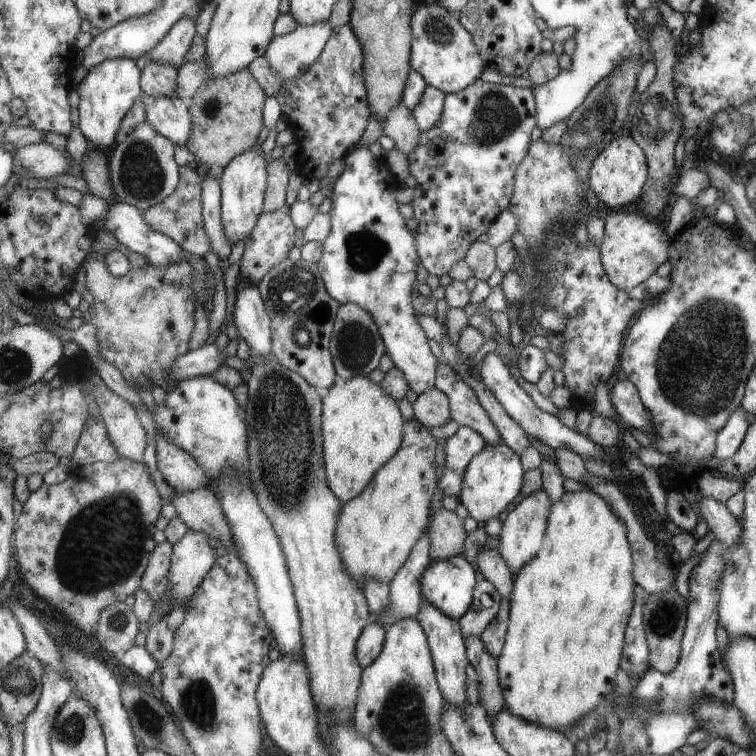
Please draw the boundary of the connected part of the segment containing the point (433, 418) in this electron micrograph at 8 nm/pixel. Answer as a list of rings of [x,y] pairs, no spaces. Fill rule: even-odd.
[[[437,388],[421,393],[412,402],[415,419],[429,429],[439,428],[450,420],[448,398]]]

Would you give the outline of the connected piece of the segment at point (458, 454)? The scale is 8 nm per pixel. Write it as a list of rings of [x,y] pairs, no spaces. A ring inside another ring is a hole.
[[[459,426],[453,436],[444,440],[442,449],[444,461],[438,489],[445,496],[455,496],[458,500],[463,474],[473,456],[484,448],[486,442],[482,435],[472,428]]]

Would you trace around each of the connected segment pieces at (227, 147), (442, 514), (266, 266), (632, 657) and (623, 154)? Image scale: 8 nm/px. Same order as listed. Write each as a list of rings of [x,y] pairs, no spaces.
[[[247,68],[219,79],[211,79],[195,91],[187,104],[192,126],[184,146],[193,154],[200,167],[207,166],[220,171],[231,158],[255,144],[263,124],[263,100],[265,94]]]
[[[442,506],[432,512],[426,536],[429,539],[430,562],[461,555],[466,537],[463,522],[455,516],[455,512],[449,512]]]
[[[287,204],[277,210],[260,214],[244,242],[242,257],[238,262],[239,281],[256,285],[268,270],[287,258],[287,252],[293,247],[296,239],[295,230]]]
[[[641,587],[637,588],[636,601],[632,606],[632,616],[625,629],[624,652],[621,653],[620,665],[623,672],[632,682],[637,682],[642,674],[649,669],[648,645],[644,635],[642,622],[642,604],[647,595]]]
[[[631,135],[616,136],[593,158],[588,170],[588,188],[609,210],[629,209],[635,205],[646,181],[646,158]]]

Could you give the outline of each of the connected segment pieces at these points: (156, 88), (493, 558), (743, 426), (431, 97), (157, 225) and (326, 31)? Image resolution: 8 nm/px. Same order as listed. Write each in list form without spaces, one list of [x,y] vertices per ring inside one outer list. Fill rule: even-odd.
[[[149,61],[140,71],[143,94],[155,97],[175,97],[176,68],[171,63]]]
[[[484,549],[476,557],[475,570],[479,578],[489,581],[498,590],[501,598],[509,598],[514,576],[497,549]]]
[[[740,406],[737,407],[728,421],[725,422],[723,428],[719,430],[717,450],[713,454],[719,460],[730,457],[740,448],[741,441],[744,440],[744,434],[750,425],[745,419],[745,413]]]
[[[426,85],[423,89],[418,101],[410,110],[420,131],[429,130],[436,125],[442,111],[444,96],[440,90],[432,86]]]
[[[183,165],[179,167],[179,182],[176,190],[165,197],[159,205],[153,205],[143,214],[145,224],[159,234],[173,239],[185,252],[189,252],[197,258],[202,257],[210,250],[210,244],[203,230],[203,219],[201,214],[201,181],[202,176],[198,168]]]
[[[328,21],[297,25],[287,34],[275,34],[263,55],[270,69],[280,74],[283,82],[292,82],[317,60],[332,31]]]

